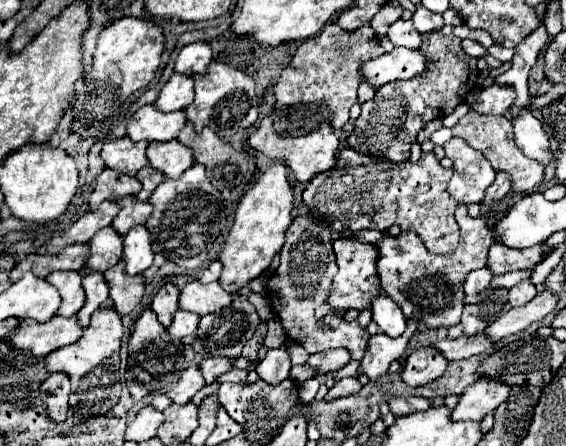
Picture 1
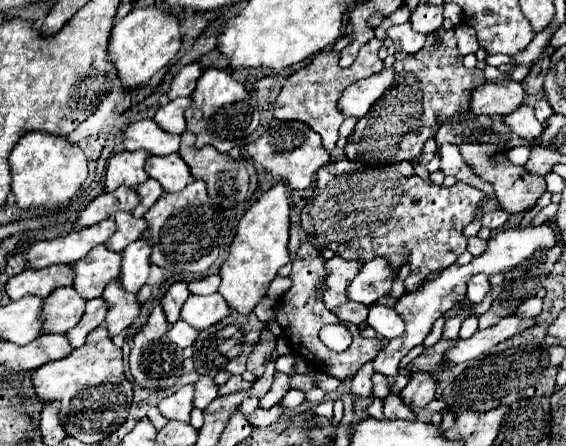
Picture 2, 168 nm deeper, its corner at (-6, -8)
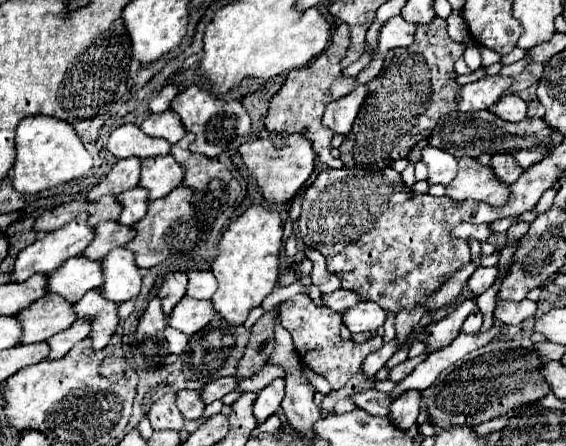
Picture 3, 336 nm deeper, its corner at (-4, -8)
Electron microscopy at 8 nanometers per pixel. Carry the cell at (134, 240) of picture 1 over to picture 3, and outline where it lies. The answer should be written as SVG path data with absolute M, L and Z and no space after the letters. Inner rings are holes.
M114 248L104 260L104 284L102 292L112 302L126 302L140 294L142 276L134 262L134 252L128 248Z

